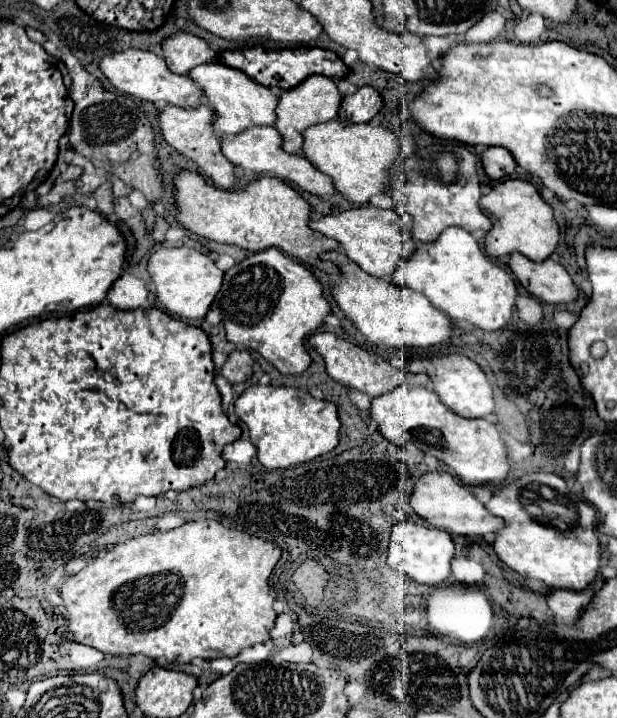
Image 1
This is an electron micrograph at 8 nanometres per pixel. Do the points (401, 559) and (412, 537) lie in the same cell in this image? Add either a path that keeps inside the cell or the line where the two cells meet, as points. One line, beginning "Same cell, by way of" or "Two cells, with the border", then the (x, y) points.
Same cell, by way of (406, 555)

